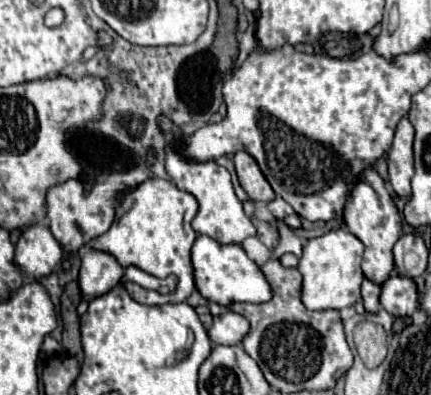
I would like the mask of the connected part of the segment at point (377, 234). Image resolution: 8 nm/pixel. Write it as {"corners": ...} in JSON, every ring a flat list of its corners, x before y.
{"corners":[[375,167,365,169,359,179,355,181,355,185,351,187,347,201,345,201,345,211,343,211,343,219,347,229,361,239,361,243,365,245,365,253,363,253,363,273,367,279,375,281,375,283,383,283,393,269,393,245,395,241,401,237,401,217,399,211,389,195,389,191,385,189,385,181,381,179,381,175,375,171]]}

